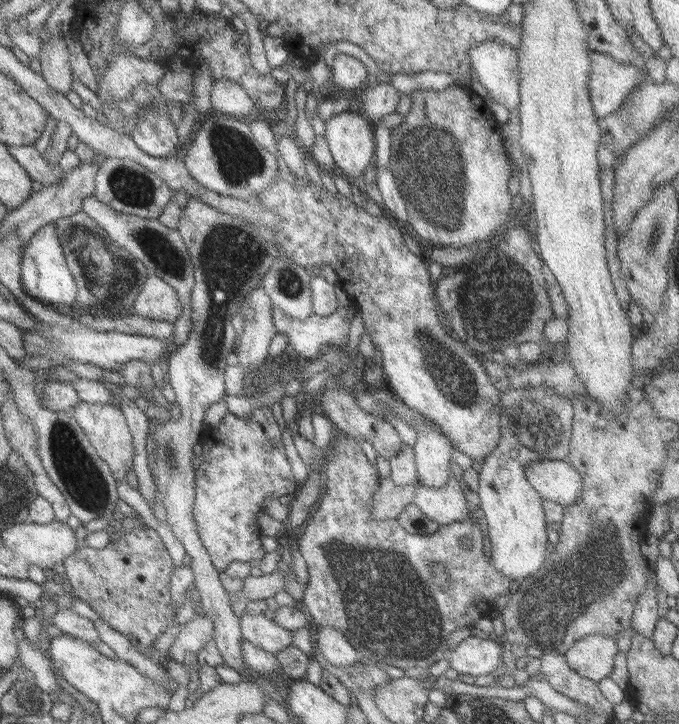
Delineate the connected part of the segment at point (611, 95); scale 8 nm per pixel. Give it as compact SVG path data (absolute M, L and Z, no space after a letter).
M591 51L589 56L589 82L587 93L591 110L603 118L621 105L625 96L639 80L639 69L635 65L623 65L611 56Z

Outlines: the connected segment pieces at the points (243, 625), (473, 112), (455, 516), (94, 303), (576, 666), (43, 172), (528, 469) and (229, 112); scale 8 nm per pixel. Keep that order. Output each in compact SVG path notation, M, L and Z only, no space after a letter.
M241 614L238 618L242 640L271 654L279 652L292 642L291 631L277 626L273 619L262 614Z
M451 85L437 91L433 89L415 89L409 92L411 96L411 106L409 111L403 115L402 121L391 128L392 134L389 148L389 166L395 184L401 192L405 205L407 222L405 225L408 229L415 232L415 236L424 241L429 241L434 246L450 247L450 248L470 248L481 243L490 242L494 237L494 233L498 228L509 225L509 206L511 203L511 195L507 190L507 180L511 176L511 168L509 168L508 157L503 150L503 138L500 135L500 124L496 122L493 115L488 111L484 101L476 98L473 90L465 87L455 87Z
M451 476L441 488L423 485L415 487L411 504L415 504L421 514L440 525L469 520L467 518L471 516L471 512L467 510L467 502L459 490L459 484Z
M77 212L53 221L55 236L63 259L76 287L74 308L87 313L126 316L132 312L132 302L138 296L147 271L123 248L116 246L105 231L99 228L87 214Z
M593 634L577 639L562 655L573 672L597 682L611 672L616 646L615 639Z
M34 145L9 146L7 152L15 159L15 162L27 172L27 176L33 182L39 182L43 187L63 179L63 171L56 164L47 164L35 149Z
M539 459L525 465L525 480L537 491L542 499L547 499L562 507L579 498L581 476L564 460Z
M213 81L209 91L211 110L213 112L241 119L249 111L255 111L253 100L237 84L231 81Z

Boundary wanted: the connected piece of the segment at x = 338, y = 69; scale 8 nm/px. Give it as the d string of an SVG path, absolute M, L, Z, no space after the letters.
M339 54L331 61L330 68L331 80L341 91L356 93L366 87L369 74L359 59Z

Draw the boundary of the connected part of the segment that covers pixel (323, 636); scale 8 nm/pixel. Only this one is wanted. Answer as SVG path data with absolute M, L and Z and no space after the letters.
M325 626L325 628L317 629L315 636L317 637L317 652L327 664L342 669L343 666L359 662L360 657L357 652L345 640L345 636L335 628Z

